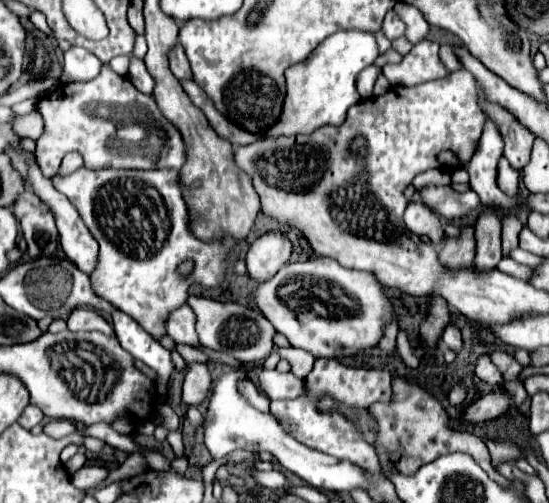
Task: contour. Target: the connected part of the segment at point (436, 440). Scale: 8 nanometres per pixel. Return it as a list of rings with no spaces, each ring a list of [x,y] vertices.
[[[393,378],[393,402],[383,406],[383,404],[373,404],[369,408],[369,414],[375,418],[375,434],[377,434],[377,446],[383,448],[389,454],[389,460],[395,464],[395,468],[409,476],[415,474],[423,464],[433,462],[435,458],[449,454],[449,450],[465,452],[483,466],[483,470],[499,484],[499,486],[509,486],[509,480],[495,472],[491,468],[491,458],[487,446],[473,434],[463,432],[463,430],[453,430],[449,428],[447,414],[443,406],[427,394],[423,388],[419,388],[415,382],[405,382],[401,378]]]

